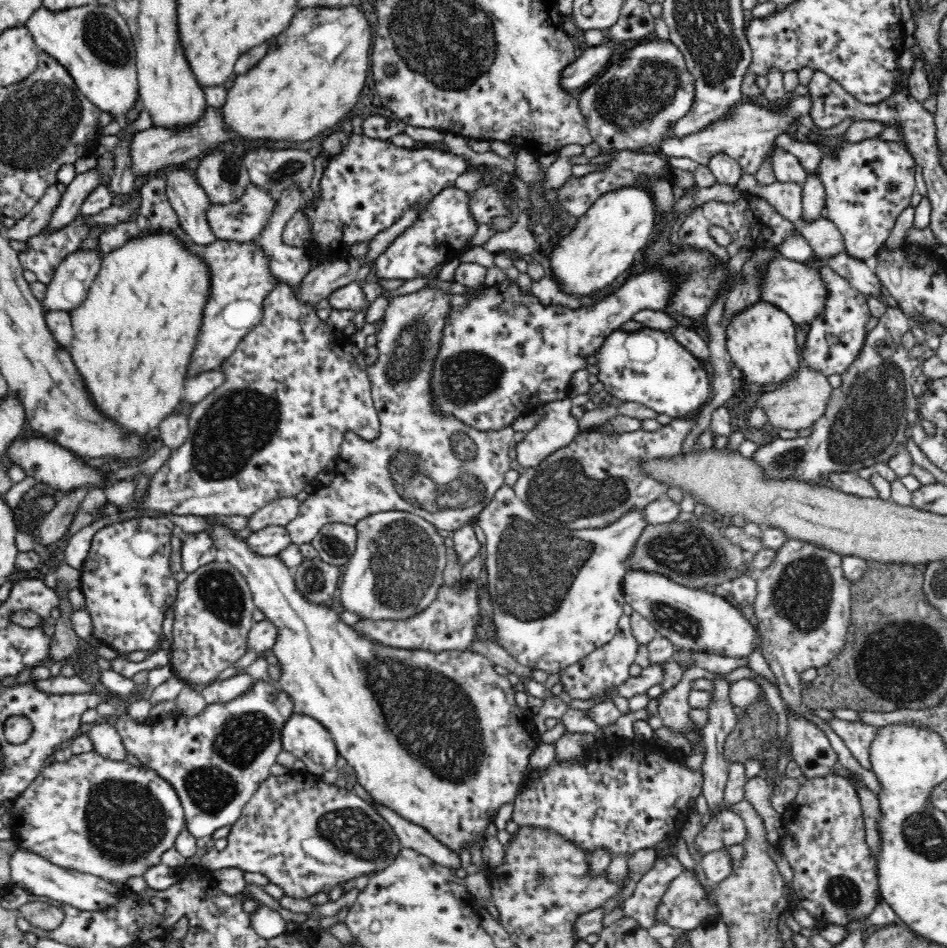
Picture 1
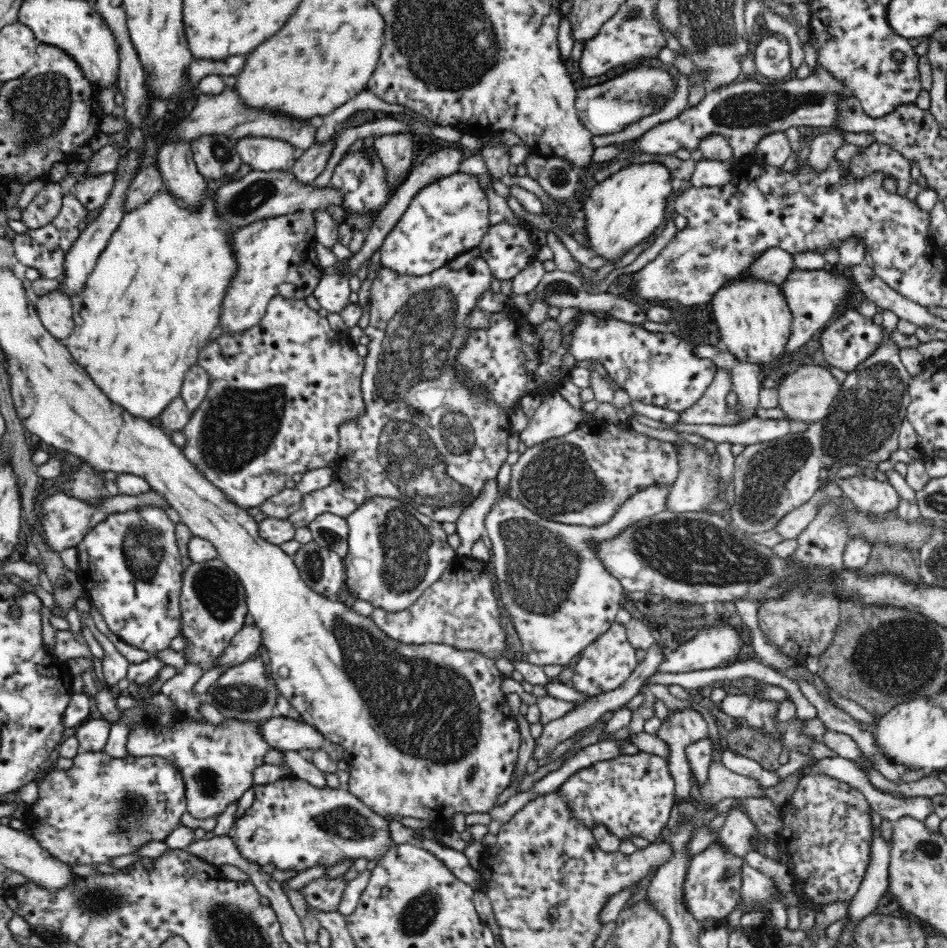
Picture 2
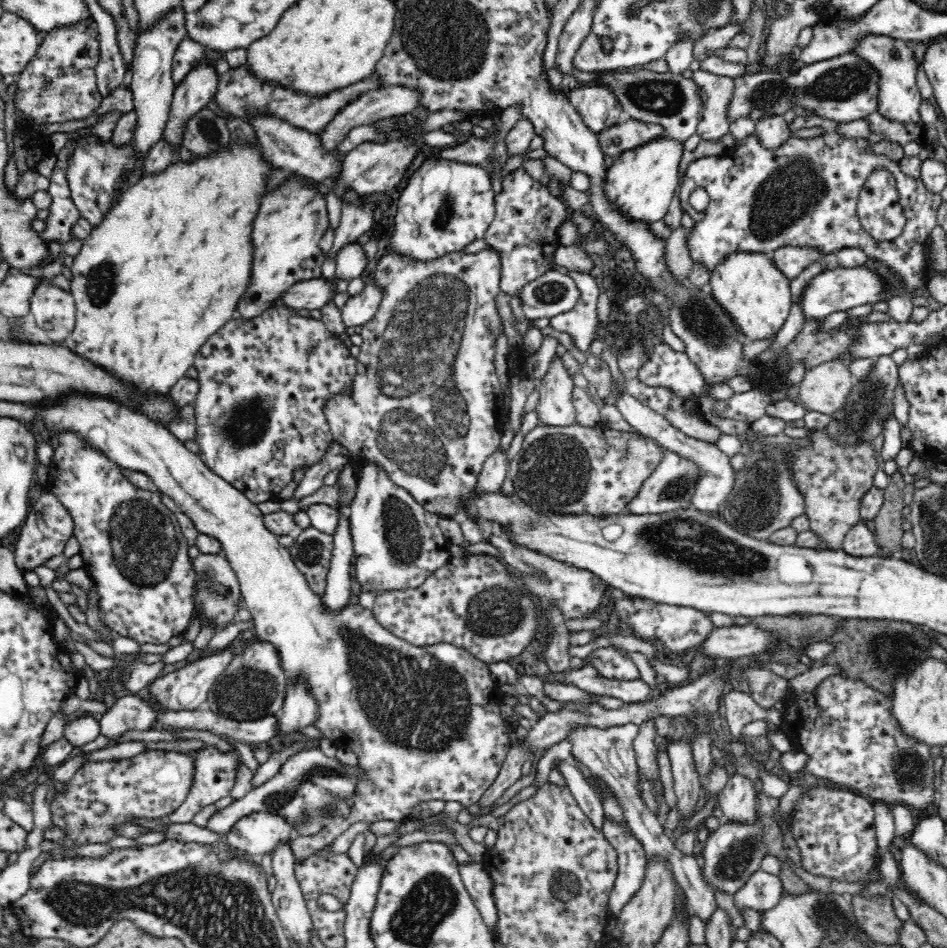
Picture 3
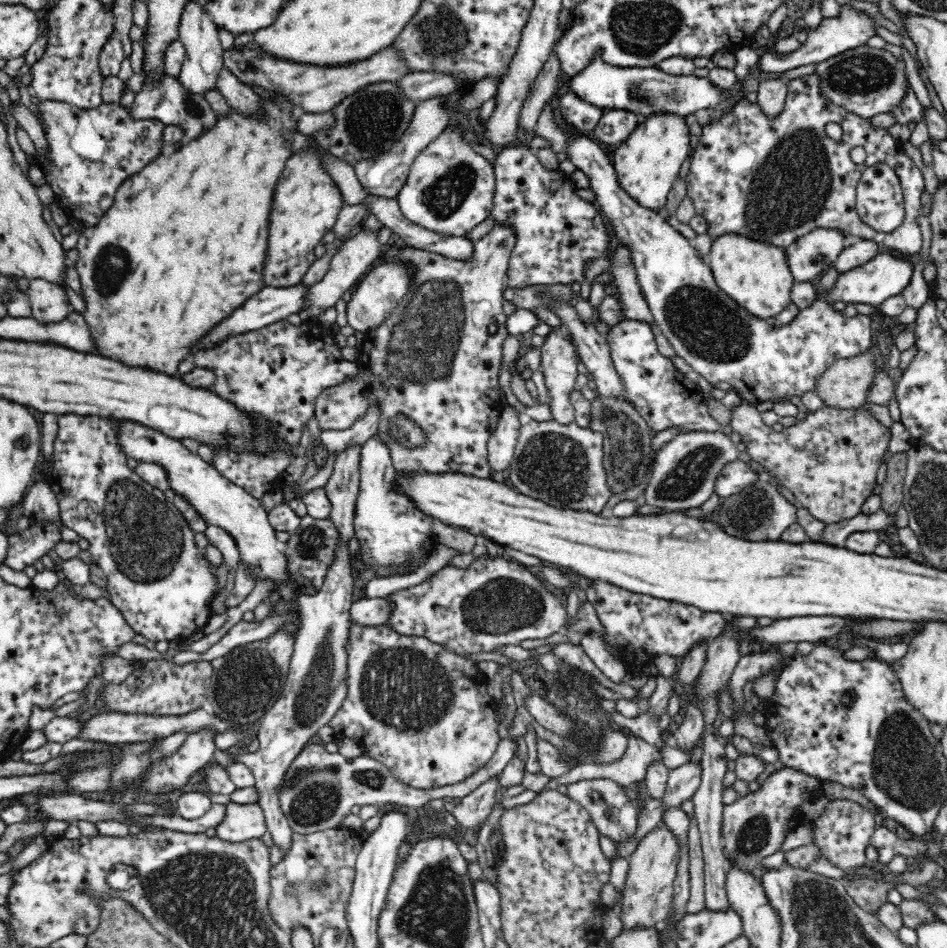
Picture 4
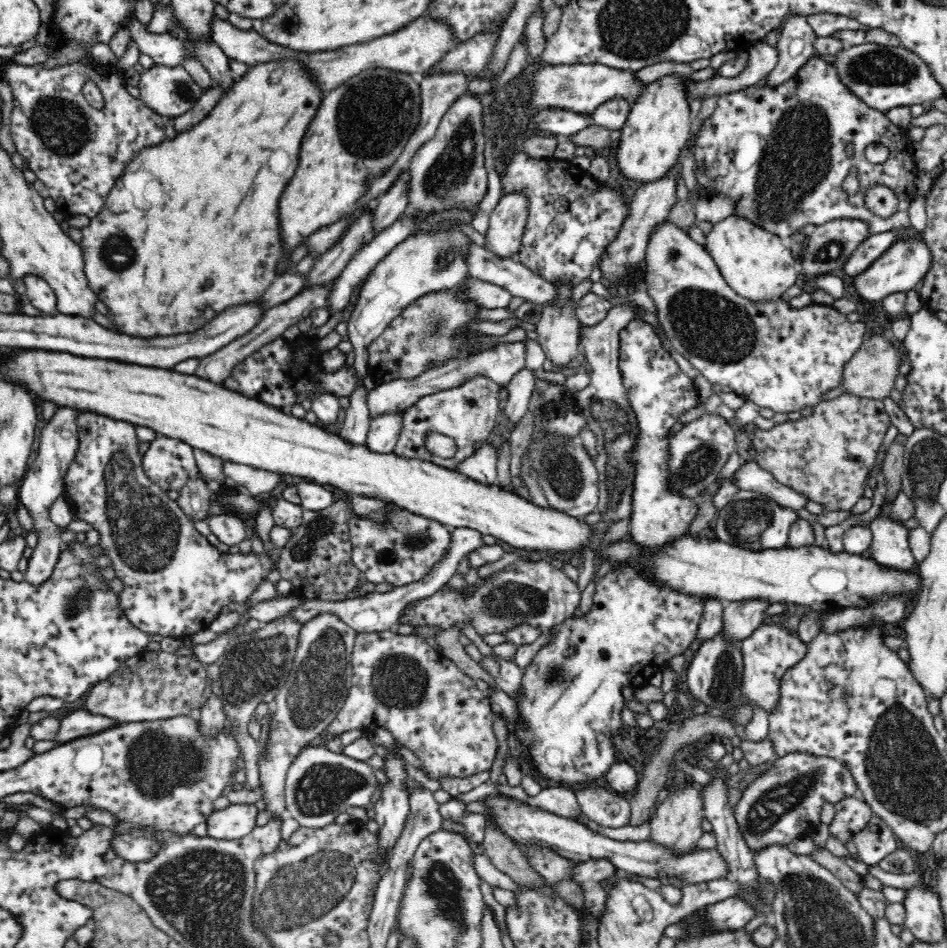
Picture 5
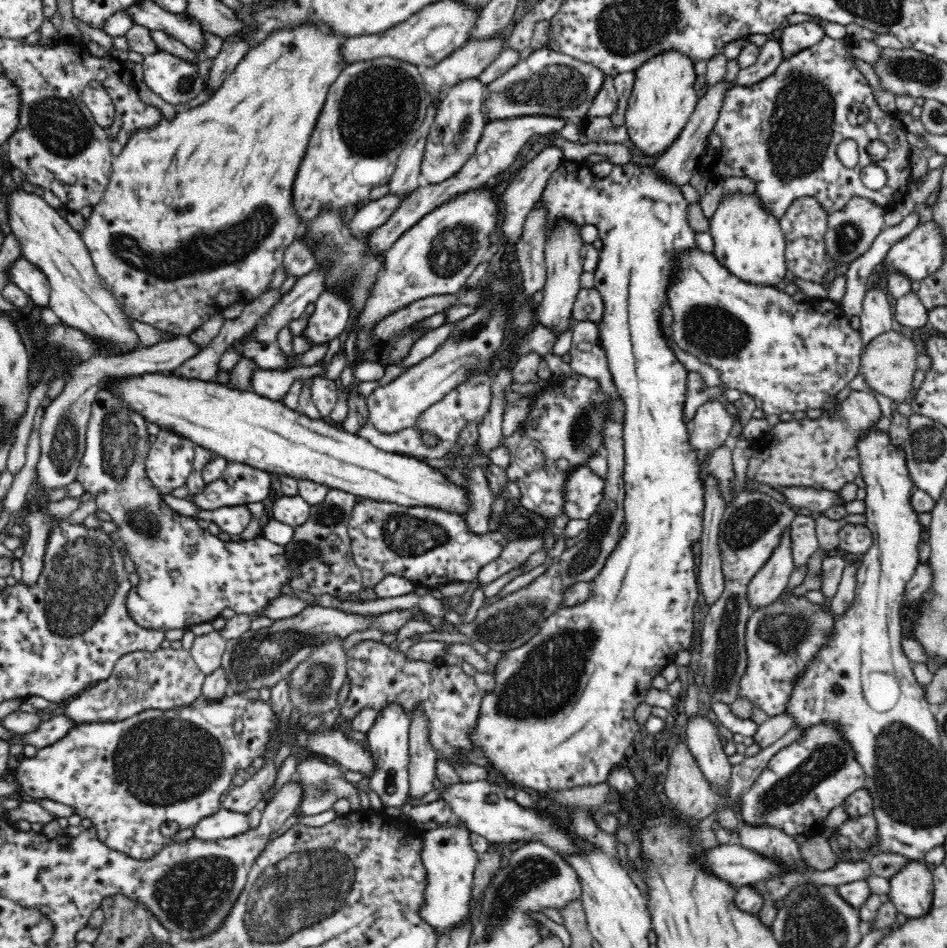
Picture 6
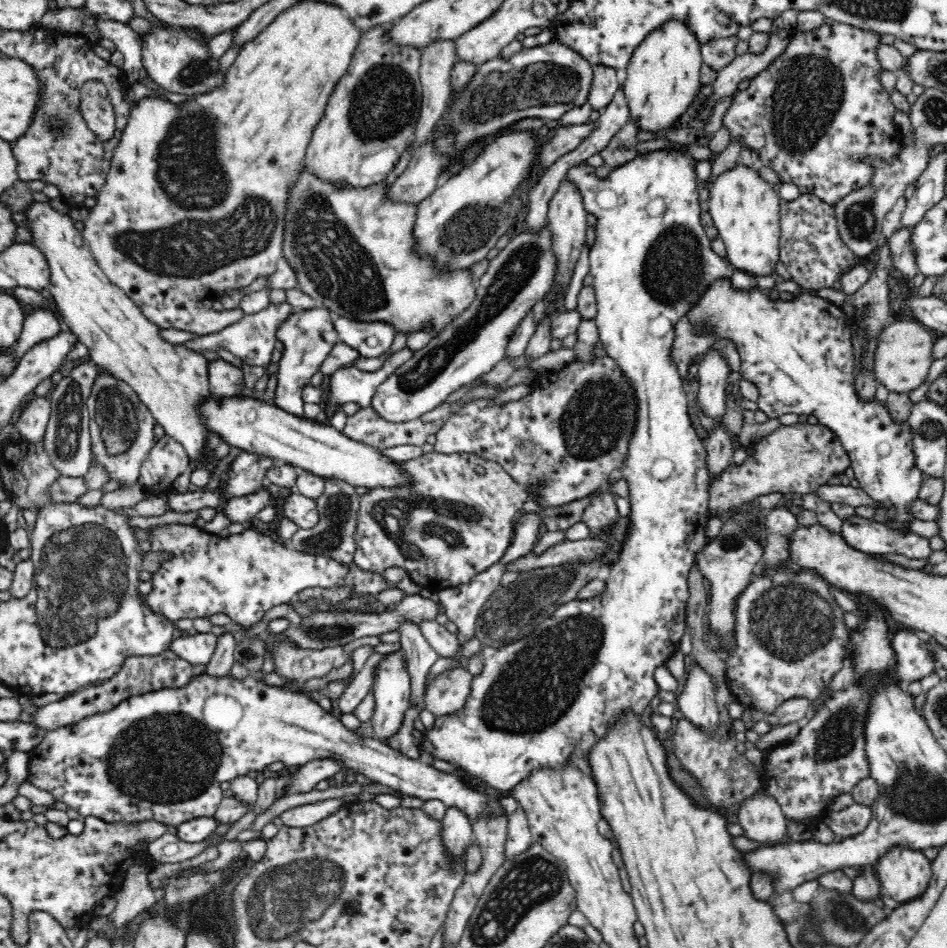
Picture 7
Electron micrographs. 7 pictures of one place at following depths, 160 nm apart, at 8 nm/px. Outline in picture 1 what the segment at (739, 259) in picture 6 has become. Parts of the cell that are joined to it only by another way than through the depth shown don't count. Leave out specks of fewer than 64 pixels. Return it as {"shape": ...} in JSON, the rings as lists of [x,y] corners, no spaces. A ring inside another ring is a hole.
{"shape":[[[758,301],[730,321],[725,330],[726,348],[734,361],[733,365],[741,373],[742,381],[762,386],[782,385],[797,372],[800,357],[796,349],[798,344],[794,323],[784,311],[764,301]]]}

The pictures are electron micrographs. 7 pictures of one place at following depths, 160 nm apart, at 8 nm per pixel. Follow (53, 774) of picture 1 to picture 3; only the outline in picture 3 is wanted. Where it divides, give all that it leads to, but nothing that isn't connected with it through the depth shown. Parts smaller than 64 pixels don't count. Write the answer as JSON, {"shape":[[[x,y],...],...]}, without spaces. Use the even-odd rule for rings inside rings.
{"shape":[[[148,749],[134,758],[122,761],[88,761],[66,782],[66,786],[56,791],[49,804],[52,825],[64,830],[60,844],[64,848],[81,847],[87,844],[108,844],[116,834],[117,829],[138,819],[159,819],[168,817],[186,800],[192,786],[194,775],[195,754],[176,754],[166,750]]]}

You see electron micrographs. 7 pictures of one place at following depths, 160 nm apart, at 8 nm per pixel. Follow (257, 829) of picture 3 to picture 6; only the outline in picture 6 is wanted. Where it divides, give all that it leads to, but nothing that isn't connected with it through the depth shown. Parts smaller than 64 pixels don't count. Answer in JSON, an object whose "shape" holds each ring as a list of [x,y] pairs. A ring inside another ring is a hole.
{"shape":[[[220,809],[216,814],[203,818],[194,828],[194,837],[204,841],[232,838],[252,828],[251,817],[255,814]]]}

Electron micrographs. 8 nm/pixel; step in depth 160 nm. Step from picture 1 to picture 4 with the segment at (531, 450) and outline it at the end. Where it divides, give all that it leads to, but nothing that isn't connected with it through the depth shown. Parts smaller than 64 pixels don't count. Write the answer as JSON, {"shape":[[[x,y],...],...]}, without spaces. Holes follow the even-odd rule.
{"shape":[[[555,328],[545,336],[544,345],[541,347],[541,364],[539,368],[544,377],[544,382],[548,391],[548,405],[555,422],[560,424],[575,423],[574,409],[570,403],[570,393],[575,390],[576,377],[578,376],[578,355],[577,347],[574,343],[564,337],[565,328]]]}

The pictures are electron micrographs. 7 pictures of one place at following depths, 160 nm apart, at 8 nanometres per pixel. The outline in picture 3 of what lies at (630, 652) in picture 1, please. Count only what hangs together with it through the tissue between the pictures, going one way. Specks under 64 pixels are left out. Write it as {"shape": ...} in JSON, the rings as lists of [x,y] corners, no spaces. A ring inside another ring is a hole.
{"shape":[[[615,647],[598,648],[590,652],[584,660],[584,666],[594,666],[598,675],[602,675],[607,680],[620,680],[628,682],[628,680],[639,679],[638,668],[632,661],[629,652]]]}

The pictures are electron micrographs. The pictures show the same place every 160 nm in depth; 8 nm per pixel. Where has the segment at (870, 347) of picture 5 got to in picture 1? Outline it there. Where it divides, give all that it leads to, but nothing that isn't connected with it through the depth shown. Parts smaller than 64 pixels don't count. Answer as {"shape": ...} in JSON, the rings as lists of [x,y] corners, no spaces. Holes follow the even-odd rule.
{"shape":[[[800,367],[797,372],[796,378],[788,379],[778,389],[755,396],[753,400],[751,407],[761,408],[768,417],[770,426],[775,430],[797,432],[804,428],[811,428],[826,410],[828,398],[833,391],[828,379],[808,367]]]}

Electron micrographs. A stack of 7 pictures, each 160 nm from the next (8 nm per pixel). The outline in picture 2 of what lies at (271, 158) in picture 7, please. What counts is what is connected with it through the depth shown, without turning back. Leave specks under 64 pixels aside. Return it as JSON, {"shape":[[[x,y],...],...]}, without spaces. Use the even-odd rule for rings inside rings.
{"shape":[[[163,188],[148,204],[140,206],[138,210],[132,210],[132,214],[126,214],[110,237],[105,249],[100,253],[94,271],[86,282],[86,288],[79,295],[71,298],[74,330],[66,340],[68,350],[72,352],[74,360],[80,362],[80,366],[90,374],[96,386],[112,400],[112,403],[120,406],[134,418],[142,418],[150,422],[164,413],[164,409],[172,402],[172,399],[180,396],[181,386],[188,369],[198,364],[200,350],[212,339],[218,327],[220,308],[222,308],[224,296],[232,278],[236,275],[237,268],[236,257],[228,245],[228,238],[232,236],[234,230],[228,228],[228,225],[224,228],[225,219],[216,211],[213,192],[208,191],[208,198],[204,200],[204,208],[198,214],[188,212]]]}

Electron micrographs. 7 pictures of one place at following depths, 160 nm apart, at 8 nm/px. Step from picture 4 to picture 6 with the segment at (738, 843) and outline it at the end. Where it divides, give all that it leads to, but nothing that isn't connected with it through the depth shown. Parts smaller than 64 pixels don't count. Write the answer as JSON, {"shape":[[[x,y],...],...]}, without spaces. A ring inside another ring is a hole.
{"shape":[[[820,723],[813,726],[791,745],[783,748],[770,760],[767,768],[757,781],[741,794],[739,806],[741,808],[743,824],[755,826],[776,827],[788,835],[802,834],[808,837],[822,834],[827,827],[824,824],[826,814],[834,807],[843,804],[846,797],[856,790],[865,788],[864,772],[856,761],[852,747],[840,737],[838,729],[830,723]]]}

